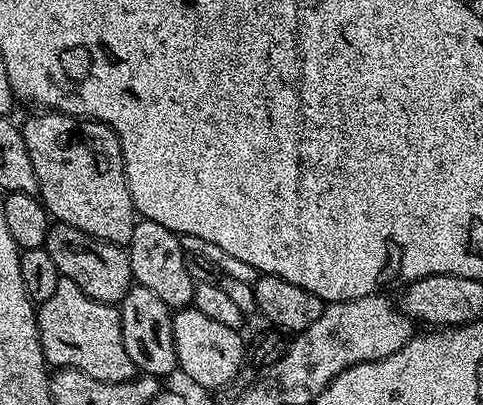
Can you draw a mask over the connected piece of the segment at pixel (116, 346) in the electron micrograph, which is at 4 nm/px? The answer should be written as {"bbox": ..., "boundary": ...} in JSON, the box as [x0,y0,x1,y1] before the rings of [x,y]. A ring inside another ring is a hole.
{"bbox":[36,278,138,383],"boundary":[[[60,278],[54,293],[39,304],[36,324],[44,360],[53,368],[73,367],[75,371],[86,373],[98,381],[111,383],[136,378],[138,372],[134,361],[130,361],[130,353],[126,353],[126,345],[122,345],[119,310],[111,303],[99,303],[86,297],[86,293],[82,293],[74,281]]]}

